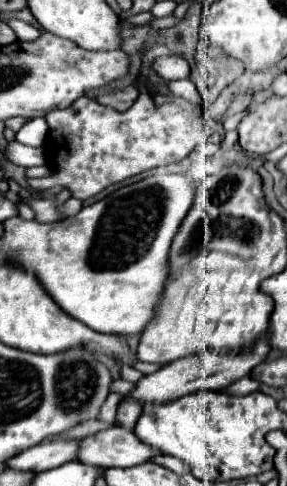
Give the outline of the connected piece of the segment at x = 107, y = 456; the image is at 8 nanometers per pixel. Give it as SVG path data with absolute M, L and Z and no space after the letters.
M111 426L107 430L99 430L91 436L81 438L75 460L99 468L129 468L143 464L157 454L157 450L139 442L131 430Z

